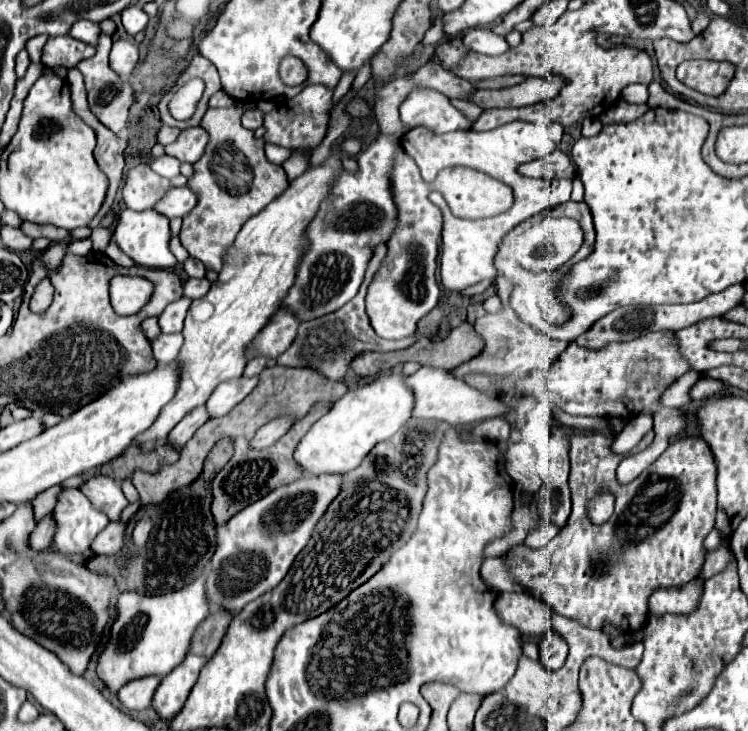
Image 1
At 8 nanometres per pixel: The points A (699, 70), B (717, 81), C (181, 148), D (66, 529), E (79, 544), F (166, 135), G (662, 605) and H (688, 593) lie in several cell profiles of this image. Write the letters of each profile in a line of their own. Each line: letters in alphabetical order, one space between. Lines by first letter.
A B
C
D E
F
G H

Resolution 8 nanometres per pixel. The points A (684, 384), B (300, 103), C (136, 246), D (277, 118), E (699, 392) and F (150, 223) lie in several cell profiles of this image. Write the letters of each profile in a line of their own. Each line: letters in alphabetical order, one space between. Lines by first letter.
A
B D
C F
E

